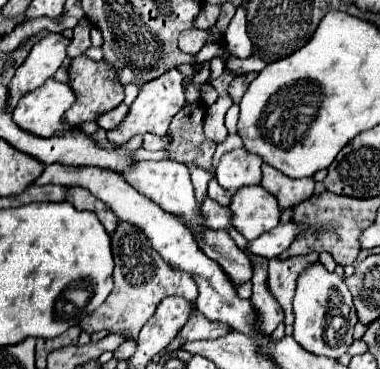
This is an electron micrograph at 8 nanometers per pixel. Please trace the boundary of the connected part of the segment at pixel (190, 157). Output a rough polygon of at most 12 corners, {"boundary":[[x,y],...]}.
{"boundary":[[203,105],[171,121],[169,159],[211,167],[217,143],[203,135]]}

